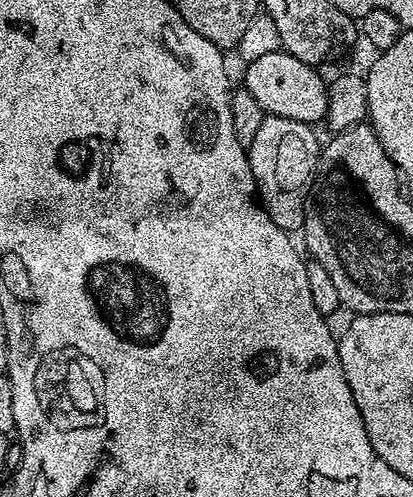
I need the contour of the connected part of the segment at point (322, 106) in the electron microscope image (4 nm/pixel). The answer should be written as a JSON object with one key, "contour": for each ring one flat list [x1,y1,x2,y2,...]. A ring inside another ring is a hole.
{"contour":[[280,51,246,62,245,68,247,74,244,75,242,84,249,91,249,95,253,95,264,114,297,119,309,126,326,118,328,82,323,81,316,66,301,63,301,59]]}

